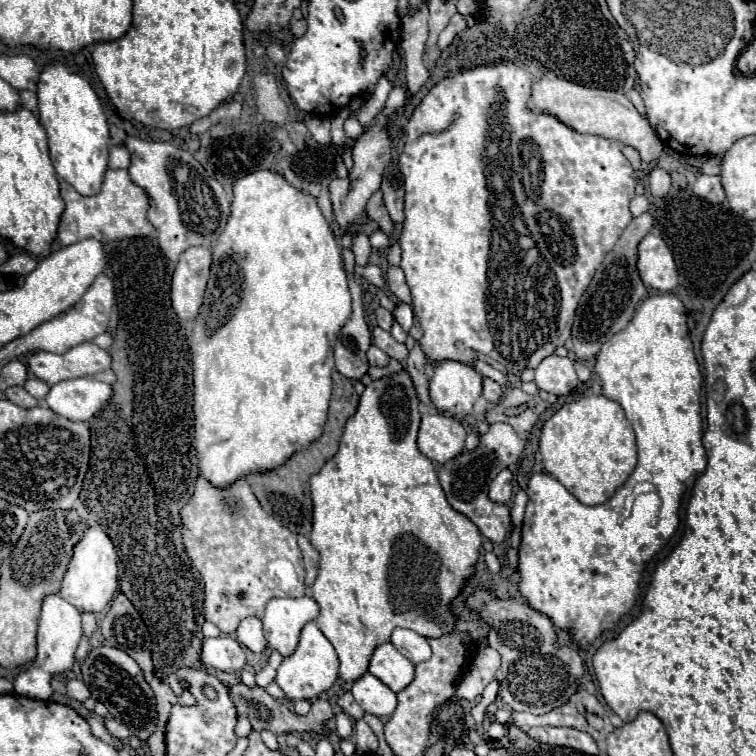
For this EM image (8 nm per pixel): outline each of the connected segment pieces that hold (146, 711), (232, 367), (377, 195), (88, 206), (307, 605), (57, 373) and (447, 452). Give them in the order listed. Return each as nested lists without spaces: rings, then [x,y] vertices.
[[[112,646],[92,648],[88,658],[82,664],[82,676],[84,676],[84,684],[88,686],[90,694],[98,702],[102,702],[116,720],[122,720],[128,726],[132,736],[146,740],[154,732],[156,704],[154,704],[152,690],[146,684],[140,666],[126,652],[112,648]]]
[[[258,170],[254,174],[246,174],[234,184],[234,200],[232,214],[228,218],[226,230],[216,240],[214,260],[210,270],[210,280],[204,296],[204,304],[200,308],[198,318],[194,320],[192,330],[192,368],[194,368],[194,446],[198,456],[198,472],[206,478],[214,488],[230,488],[234,482],[244,478],[246,474],[268,474],[280,466],[284,466],[296,452],[308,450],[310,444],[322,436],[322,428],[326,424],[328,402],[332,392],[332,370],[334,370],[334,342],[340,328],[352,314],[352,298],[348,290],[348,278],[344,272],[344,262],[340,256],[340,246],[336,244],[330,224],[322,216],[316,200],[312,196],[302,194],[298,188],[290,186],[280,174],[270,170]]]
[[[376,190],[376,192],[370,196],[370,200],[368,200],[368,204],[366,204],[366,212],[368,212],[368,216],[370,216],[374,222],[378,222],[378,226],[380,226],[386,234],[392,232],[394,222],[392,222],[390,214],[388,214],[388,210],[386,210],[386,206],[384,206],[382,190]]]
[[[108,170],[102,190],[96,196],[80,196],[68,182],[60,182],[60,194],[66,202],[66,210],[62,214],[58,226],[58,242],[62,246],[80,242],[84,238],[96,238],[100,242],[122,240],[130,236],[148,236],[152,232],[152,224],[146,214],[150,210],[150,196],[144,188],[132,182],[128,170]]]
[[[272,598],[262,618],[266,642],[284,658],[292,656],[298,646],[300,630],[318,616],[318,604],[310,598]]]
[[[94,342],[78,344],[76,348],[70,348],[66,354],[36,352],[28,362],[30,370],[50,386],[62,380],[94,376],[98,372],[108,370],[110,364],[112,358],[108,350],[96,346]]]
[[[426,414],[422,416],[420,432],[418,432],[418,448],[420,452],[436,464],[444,464],[444,460],[452,460],[464,450],[466,428],[444,414]]]

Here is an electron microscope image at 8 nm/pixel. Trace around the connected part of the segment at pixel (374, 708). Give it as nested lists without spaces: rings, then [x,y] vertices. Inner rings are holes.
[[[364,674],[352,684],[352,694],[364,712],[388,718],[396,710],[396,694],[376,676]]]

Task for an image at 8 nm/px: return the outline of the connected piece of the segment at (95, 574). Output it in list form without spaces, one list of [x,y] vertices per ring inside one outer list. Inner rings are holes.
[[[90,526],[84,538],[80,540],[80,544],[76,544],[74,548],[74,556],[68,564],[68,570],[64,574],[62,588],[58,594],[66,602],[76,606],[80,612],[100,614],[116,592],[118,592],[118,562],[116,562],[114,544],[98,526]]]

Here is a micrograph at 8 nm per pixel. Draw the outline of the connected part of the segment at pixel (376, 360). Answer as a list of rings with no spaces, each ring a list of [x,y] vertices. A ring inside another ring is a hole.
[[[372,346],[372,348],[368,350],[368,362],[370,362],[370,366],[388,366],[390,358],[388,358],[380,348]]]

